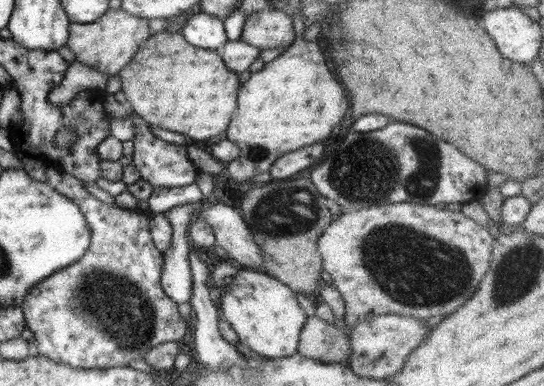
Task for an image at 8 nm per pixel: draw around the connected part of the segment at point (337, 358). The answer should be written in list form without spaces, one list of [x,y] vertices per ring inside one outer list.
[[[309,316],[300,332],[298,353],[322,364],[341,364],[352,353],[347,331],[317,316]]]

